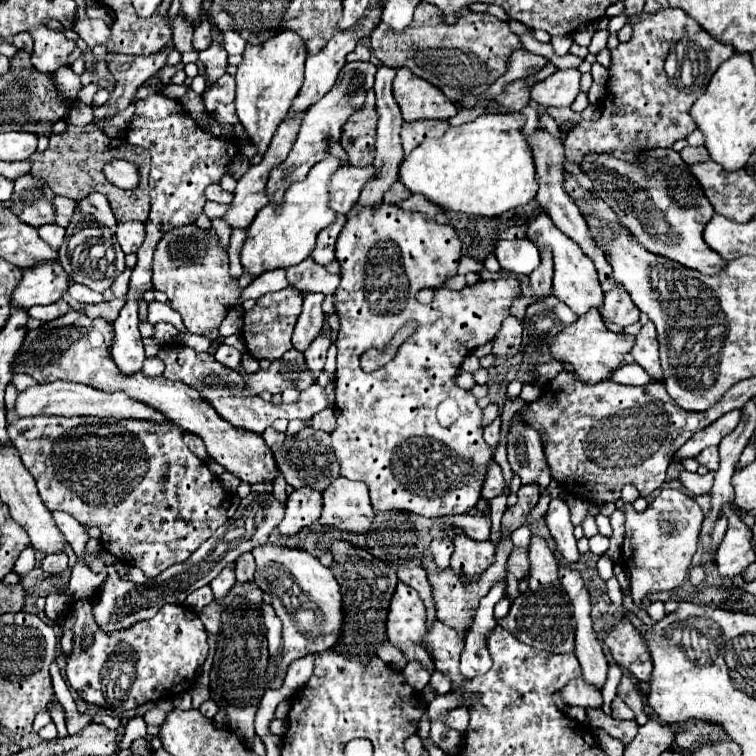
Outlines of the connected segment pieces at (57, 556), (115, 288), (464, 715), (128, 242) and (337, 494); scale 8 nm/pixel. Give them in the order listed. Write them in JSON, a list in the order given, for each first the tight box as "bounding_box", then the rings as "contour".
[{"bounding_box":[41,553,67,575],"contour":[[[53,553],[53,555],[47,555],[43,561],[41,561],[41,569],[49,575],[61,575],[65,569],[67,569],[67,555],[65,553]]]},{"bounding_box":[111,268,132,298],"contour":[[[126,268],[113,282],[111,288],[116,298],[127,294],[131,273],[132,269]]]},{"bounding_box":[443,707,469,731],"contour":[[[465,707],[453,709],[453,711],[449,711],[449,713],[445,715],[443,721],[445,721],[449,727],[457,729],[457,731],[465,731],[467,725],[469,725],[469,711],[467,711]]]},{"bounding_box":[117,221,145,253],"contour":[[[129,221],[129,223],[117,225],[117,241],[123,253],[137,253],[143,239],[145,239],[145,227],[141,223]]]},{"bounding_box":[319,477,373,533],"contour":[[[337,477],[333,485],[323,493],[323,513],[319,523],[327,529],[369,533],[373,525],[373,507],[369,501],[369,489],[361,481],[349,481]]]}]

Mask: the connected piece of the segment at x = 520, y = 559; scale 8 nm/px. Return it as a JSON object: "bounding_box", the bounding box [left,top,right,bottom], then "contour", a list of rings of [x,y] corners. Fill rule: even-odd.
{"bounding_box":[507,549,529,579],"contour":[[[513,549],[513,553],[509,555],[509,561],[507,561],[507,569],[509,573],[513,573],[517,579],[523,579],[527,577],[529,573],[529,553],[525,549]]]}

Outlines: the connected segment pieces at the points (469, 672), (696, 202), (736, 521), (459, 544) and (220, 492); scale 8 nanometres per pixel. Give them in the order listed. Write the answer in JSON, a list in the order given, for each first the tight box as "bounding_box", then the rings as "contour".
[{"bounding_box":[459,581,507,679],"contour":[[[499,581],[497,585],[493,585],[489,595],[485,595],[479,603],[475,621],[465,639],[465,649],[463,649],[461,665],[459,665],[459,671],[465,679],[483,675],[491,667],[491,655],[487,651],[487,637],[497,627],[493,619],[493,607],[499,599],[505,597],[505,589],[507,589],[507,583]]]},{"bounding_box":[583,149,727,275],"contour":[[[653,149],[651,153],[645,153],[645,163],[647,167],[641,167],[639,163],[627,163],[615,157],[589,155],[585,157],[583,171],[593,181],[593,193],[615,211],[619,221],[647,251],[705,275],[721,273],[727,267],[727,261],[721,255],[717,257],[703,241],[703,229],[713,217],[713,207],[689,173],[687,163],[673,149]]]},{"bounding_box":[717,505,755,583],"contour":[[[723,505],[723,513],[729,521],[729,527],[721,547],[717,549],[717,571],[727,583],[731,583],[733,577],[739,577],[743,569],[755,561],[755,553],[751,549],[751,531],[741,521],[735,505]]]},{"bounding_box":[451,535,495,583],"contour":[[[465,535],[455,537],[451,569],[469,583],[479,581],[481,573],[495,563],[495,545],[491,541],[473,541]]]},{"bounding_box":[7,415,231,579],"contour":[[[39,415],[39,417],[23,417],[17,423],[7,425],[7,433],[9,433],[11,443],[21,453],[23,465],[35,477],[39,495],[41,495],[43,503],[47,505],[47,509],[65,511],[65,513],[73,515],[85,527],[99,527],[103,547],[107,551],[115,551],[115,557],[119,561],[139,567],[149,579],[157,577],[161,571],[165,571],[167,567],[171,567],[175,563],[183,563],[203,541],[207,541],[215,533],[217,527],[221,527],[227,521],[227,511],[229,511],[231,501],[229,501],[225,489],[221,487],[221,481],[209,471],[209,467],[199,457],[189,453],[187,445],[183,443],[183,431],[177,425],[169,427],[169,425],[149,425],[149,421],[101,421],[97,417],[47,417],[47,415]]]}]

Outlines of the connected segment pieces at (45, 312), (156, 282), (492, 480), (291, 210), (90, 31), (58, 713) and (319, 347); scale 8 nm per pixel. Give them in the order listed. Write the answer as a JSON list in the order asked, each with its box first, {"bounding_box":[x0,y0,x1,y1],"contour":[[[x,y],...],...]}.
[{"bounding_box":[27,299,69,321],"contour":[[[59,299],[57,303],[47,305],[47,307],[31,307],[27,313],[29,313],[29,317],[39,319],[39,321],[53,321],[53,319],[65,315],[67,311],[69,311],[69,305],[63,299]]]},{"bounding_box":[153,225,241,335],"contour":[[[197,225],[171,229],[167,237],[159,241],[153,257],[153,289],[169,297],[171,309],[183,317],[187,331],[195,335],[219,329],[229,309],[233,309],[241,297],[237,281],[229,277],[229,263],[219,247],[219,237],[211,231],[201,231]]]},{"bounding_box":[481,463,507,501],"contour":[[[491,463],[489,473],[487,473],[487,481],[485,481],[485,485],[483,485],[483,493],[481,493],[483,499],[491,501],[493,497],[503,495],[503,493],[505,493],[505,487],[507,487],[507,483],[505,483],[505,479],[503,479],[501,467],[499,467],[497,463]]]},{"bounding_box":[241,157,341,279],"contour":[[[327,157],[311,167],[307,177],[299,183],[293,183],[279,205],[265,205],[253,219],[253,223],[247,227],[247,237],[241,247],[241,265],[245,273],[249,273],[253,279],[257,279],[265,271],[273,269],[287,269],[291,265],[301,263],[311,255],[315,249],[315,237],[317,233],[333,223],[333,209],[329,209],[329,177],[341,167],[341,163],[335,157]]]},{"bounding_box":[71,17,109,47],"contour":[[[75,17],[75,21],[71,23],[73,31],[89,45],[89,47],[95,47],[97,43],[103,43],[107,45],[109,41],[109,27],[101,21],[101,19],[79,19]]]},{"bounding_box":[49,695,69,735],"contour":[[[53,695],[53,703],[55,703],[55,707],[49,711],[49,715],[51,715],[51,719],[53,719],[53,723],[57,725],[57,731],[59,731],[59,735],[69,735],[67,733],[67,729],[65,729],[65,711],[63,711],[63,707],[61,707],[61,703],[57,701],[57,697]]]},{"bounding_box":[305,335,331,381],"contour":[[[319,335],[319,337],[311,343],[311,347],[305,351],[305,367],[313,373],[313,381],[317,381],[319,373],[323,371],[329,345],[331,345],[331,339],[325,337],[325,335]]]}]

